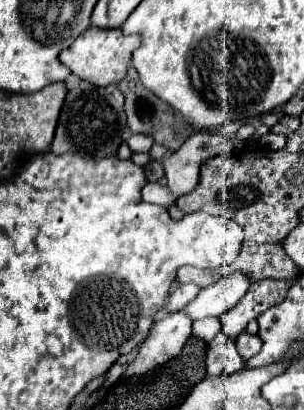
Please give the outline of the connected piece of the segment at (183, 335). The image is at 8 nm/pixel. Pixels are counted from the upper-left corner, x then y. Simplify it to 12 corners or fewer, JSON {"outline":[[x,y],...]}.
{"outline":[[186,312],[162,316],[126,376],[142,376],[178,356],[192,334]]}

